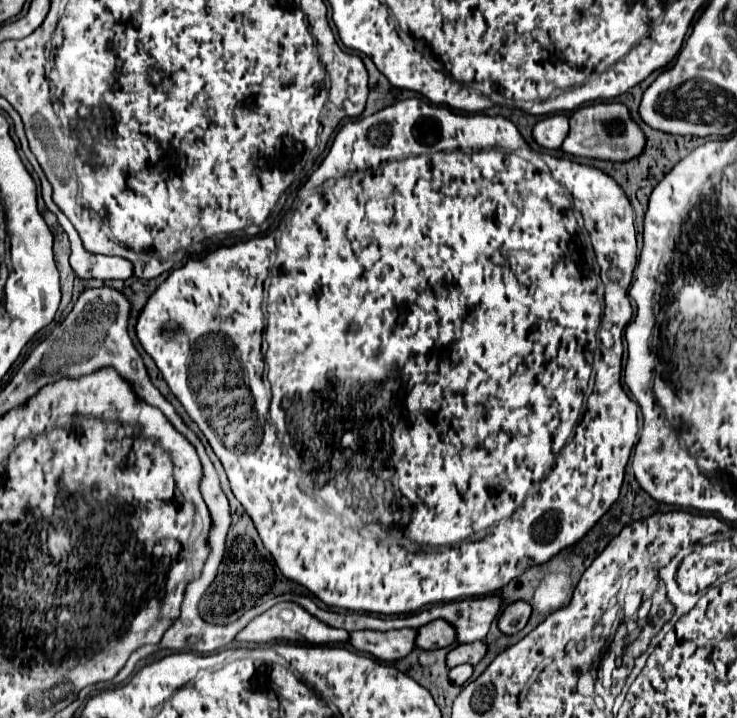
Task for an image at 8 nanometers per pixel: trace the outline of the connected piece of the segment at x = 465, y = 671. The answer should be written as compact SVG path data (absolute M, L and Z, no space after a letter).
M457 665L453 669L449 669L449 681L453 681L453 685L465 685L467 679L471 677L473 667L471 665Z

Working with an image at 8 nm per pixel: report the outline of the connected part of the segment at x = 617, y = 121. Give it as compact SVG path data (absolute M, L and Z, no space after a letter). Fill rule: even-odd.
M597 103L583 109L577 109L569 117L569 135L565 137L561 151L575 157L587 157L587 159L609 159L609 161L629 161L631 157L637 157L645 147L645 135L643 131L631 121L629 111L625 105L617 103ZM611 125L619 125L621 131L611 131Z

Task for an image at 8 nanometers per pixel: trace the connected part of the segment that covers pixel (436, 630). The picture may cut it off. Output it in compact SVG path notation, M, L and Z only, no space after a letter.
M443 619L431 621L417 629L415 645L419 649L443 649L453 643L455 643L455 629Z

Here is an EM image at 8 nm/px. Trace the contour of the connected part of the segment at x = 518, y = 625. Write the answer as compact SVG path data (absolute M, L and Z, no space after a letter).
M515 601L501 611L501 615L497 617L497 627L505 635L519 633L527 625L529 615L531 615L531 605L525 601Z

